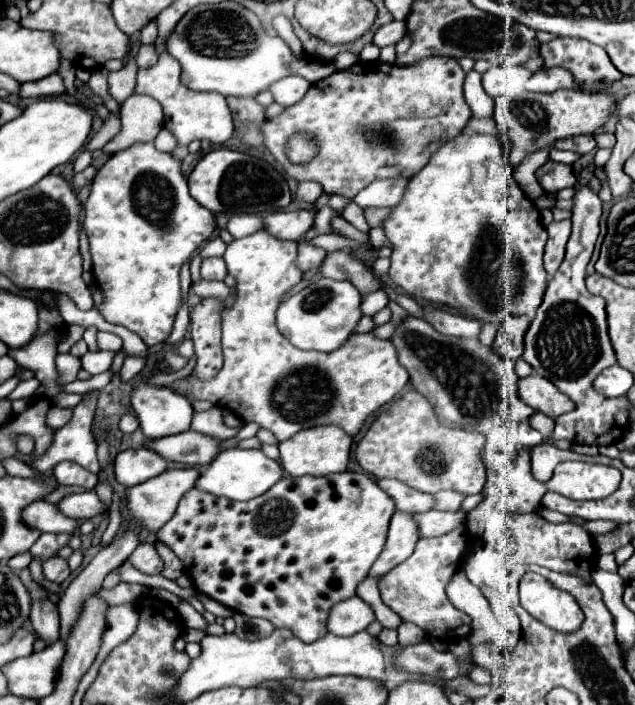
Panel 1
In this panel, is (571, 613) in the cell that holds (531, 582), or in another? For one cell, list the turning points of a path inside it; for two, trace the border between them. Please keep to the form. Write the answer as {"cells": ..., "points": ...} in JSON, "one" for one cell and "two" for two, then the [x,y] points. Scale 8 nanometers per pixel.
{"cells":"one","points":[[550,600]]}

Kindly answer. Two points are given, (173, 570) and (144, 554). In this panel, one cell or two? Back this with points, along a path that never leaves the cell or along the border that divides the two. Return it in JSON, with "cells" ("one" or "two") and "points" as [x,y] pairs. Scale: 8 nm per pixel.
{"cells":"two","points":[[155,544],[157,554],[159,554],[160,558],[162,559],[162,562],[164,563],[164,567],[161,574]]}

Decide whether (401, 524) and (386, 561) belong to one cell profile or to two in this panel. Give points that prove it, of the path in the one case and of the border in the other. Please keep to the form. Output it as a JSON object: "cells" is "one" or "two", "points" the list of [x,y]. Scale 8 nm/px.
{"cells":"one","points":[[392,542]]}

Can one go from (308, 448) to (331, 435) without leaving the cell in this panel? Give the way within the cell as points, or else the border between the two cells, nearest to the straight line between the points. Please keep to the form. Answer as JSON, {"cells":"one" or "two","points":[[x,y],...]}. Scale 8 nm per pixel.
{"cells":"one","points":[[320,441]]}

